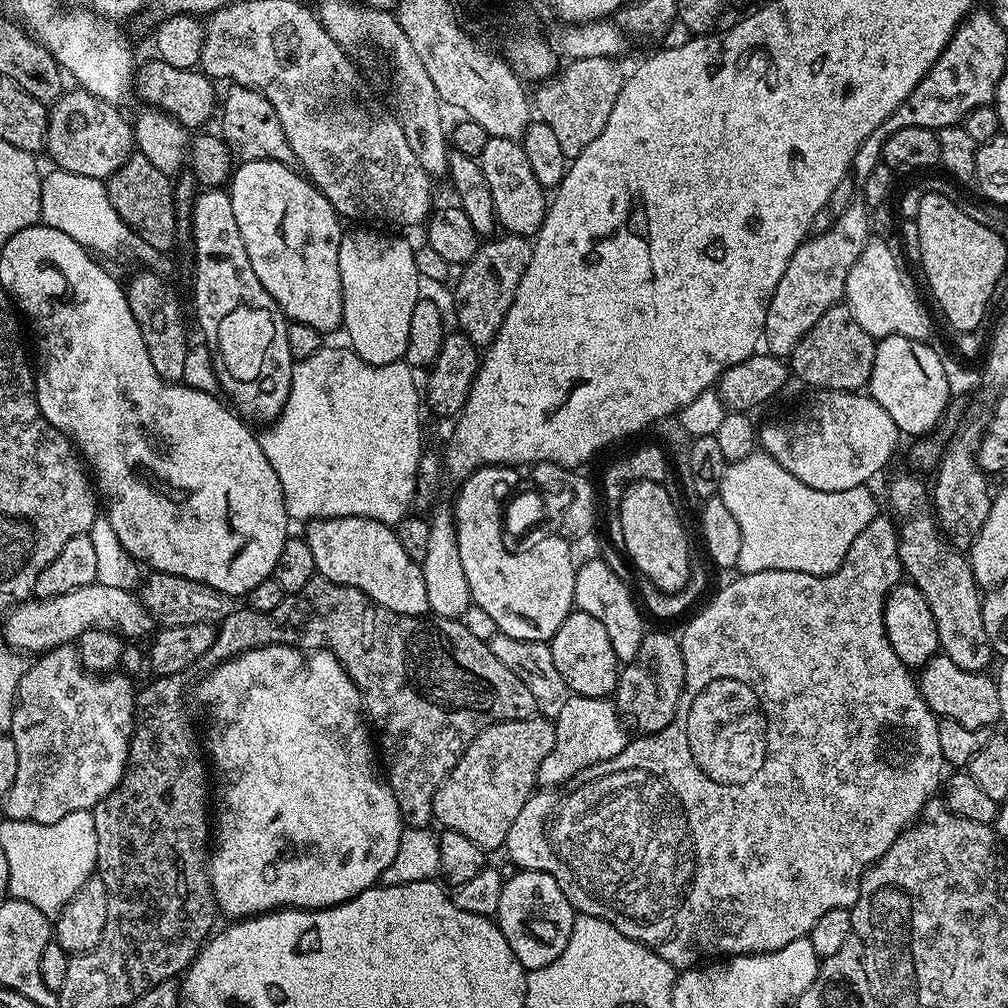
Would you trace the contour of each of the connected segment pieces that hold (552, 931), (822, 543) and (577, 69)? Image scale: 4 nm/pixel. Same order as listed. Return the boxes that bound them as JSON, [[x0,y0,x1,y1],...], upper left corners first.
[[494,870,578,970],[718,450,878,576],[535,56,626,158]]

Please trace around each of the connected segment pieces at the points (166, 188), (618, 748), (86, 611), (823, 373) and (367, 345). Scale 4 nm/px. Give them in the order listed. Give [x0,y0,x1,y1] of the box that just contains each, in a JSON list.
[[106,154,177,254],[536,695,630,786],[5,582,156,654],[790,303,877,393],[338,226,422,366]]

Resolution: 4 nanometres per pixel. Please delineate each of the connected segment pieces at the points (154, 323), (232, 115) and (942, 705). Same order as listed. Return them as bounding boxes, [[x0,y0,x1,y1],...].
[[125,270,188,382],[220,83,298,168],[918,654,1002,729]]

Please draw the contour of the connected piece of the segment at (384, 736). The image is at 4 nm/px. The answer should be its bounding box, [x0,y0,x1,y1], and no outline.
[202,574,537,828]

